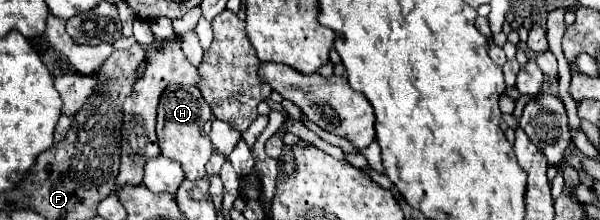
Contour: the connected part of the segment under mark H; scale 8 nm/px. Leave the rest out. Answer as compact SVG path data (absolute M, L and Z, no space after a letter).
M168 85L160 97L158 105L158 119L156 119L156 133L160 151L164 157L178 161L186 173L186 179L196 181L206 175L204 165L214 153L214 147L210 143L210 137L204 137L204 123L212 117L212 111L208 103L204 101L198 87L190 85Z

